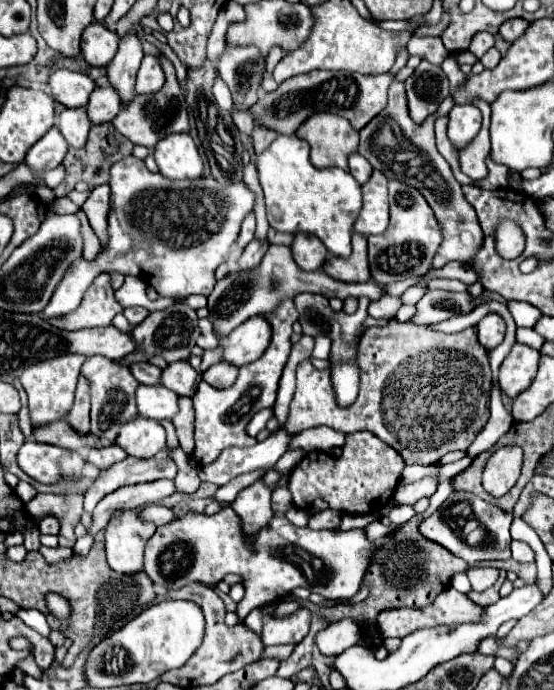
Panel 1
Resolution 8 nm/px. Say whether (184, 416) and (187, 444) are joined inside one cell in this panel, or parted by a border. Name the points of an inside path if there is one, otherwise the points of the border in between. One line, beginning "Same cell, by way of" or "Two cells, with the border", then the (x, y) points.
Same cell, by way of (187, 430)

